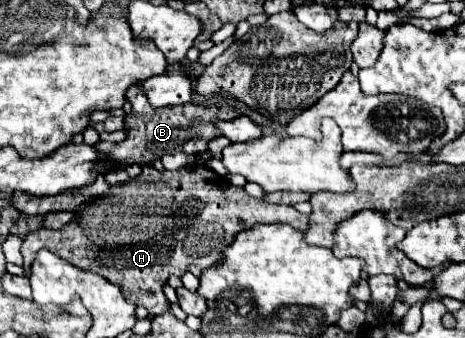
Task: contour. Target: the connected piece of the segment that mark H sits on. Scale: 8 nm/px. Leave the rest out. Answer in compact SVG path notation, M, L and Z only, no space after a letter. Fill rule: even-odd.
M192 163L178 171L156 171L152 165L146 165L136 179L110 187L106 195L88 201L82 211L74 213L74 219L64 229L38 229L28 233L22 243L26 275L30 273L36 253L50 249L70 265L84 271L88 269L112 283L128 281L128 287L122 289L126 301L146 307L150 315L158 315L168 311L162 293L168 275L184 275L186 271L200 275L220 261L224 247L228 247L242 229L256 223L288 223L300 231L308 227L308 215L298 213L290 205L270 205L264 199L248 197L242 187L230 185L228 179L200 165L202 163ZM154 189L162 199L154 199ZM178 243L180 249L190 249L192 259L184 259L184 255L178 257ZM184 261L194 261L194 265L180 265Z

